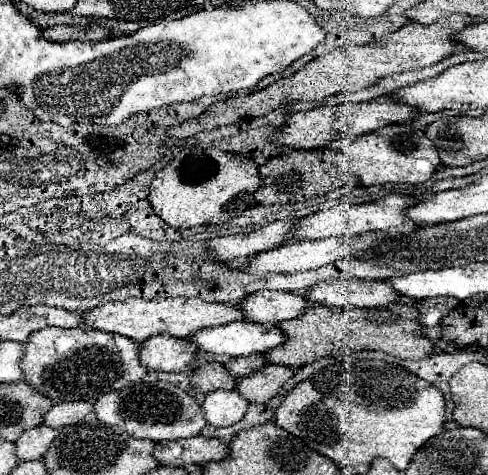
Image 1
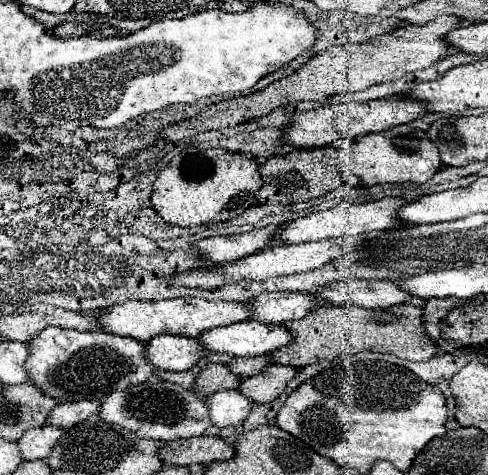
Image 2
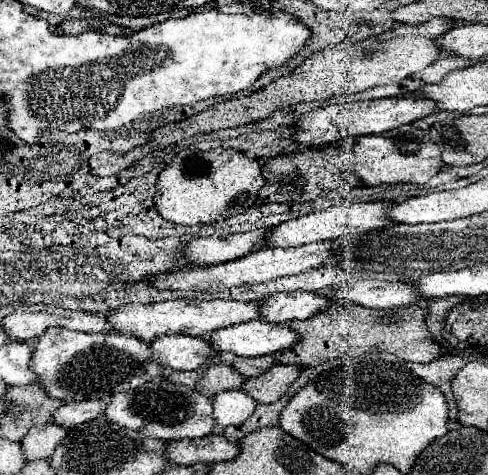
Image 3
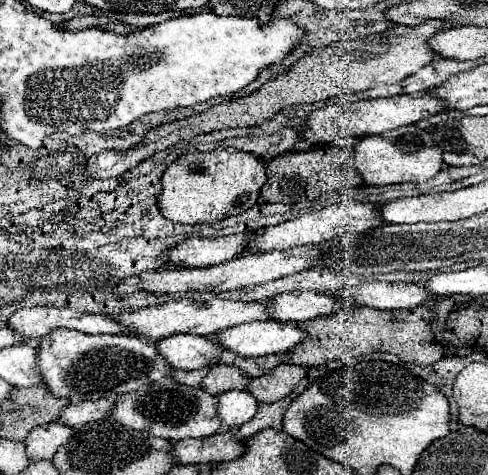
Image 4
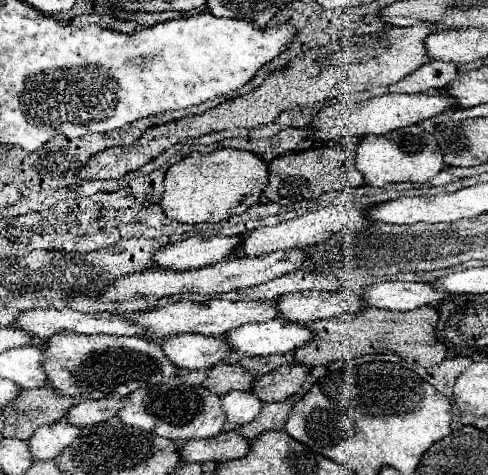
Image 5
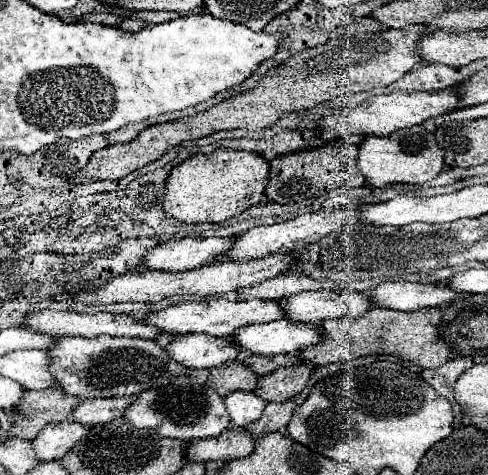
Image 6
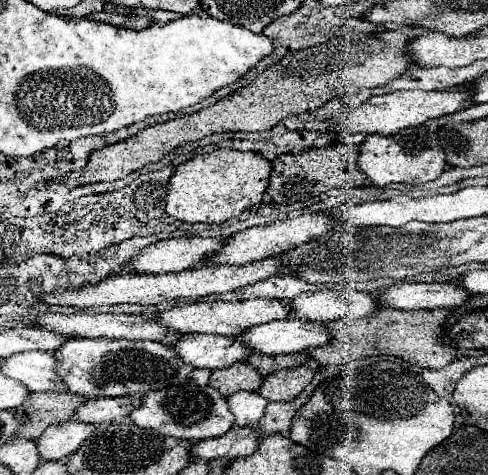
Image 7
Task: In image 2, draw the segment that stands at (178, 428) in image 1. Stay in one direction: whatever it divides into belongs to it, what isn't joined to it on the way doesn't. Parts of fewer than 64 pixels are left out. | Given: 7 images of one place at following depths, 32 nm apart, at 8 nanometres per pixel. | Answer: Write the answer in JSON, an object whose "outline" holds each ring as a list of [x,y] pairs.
{"outline":[[[150,380],[128,390],[116,390],[108,394],[100,402],[98,416],[106,424],[118,424],[120,428],[128,428],[136,436],[162,442],[200,436],[212,426],[204,400],[200,400],[194,392],[184,390],[182,386],[164,380]]]}

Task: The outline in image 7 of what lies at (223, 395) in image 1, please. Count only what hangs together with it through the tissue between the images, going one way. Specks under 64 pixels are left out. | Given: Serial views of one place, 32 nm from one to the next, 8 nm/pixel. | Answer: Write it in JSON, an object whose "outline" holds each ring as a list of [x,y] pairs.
{"outline":[[[236,392],[228,396],[228,408],[236,426],[250,426],[264,416],[266,400],[256,392]]]}

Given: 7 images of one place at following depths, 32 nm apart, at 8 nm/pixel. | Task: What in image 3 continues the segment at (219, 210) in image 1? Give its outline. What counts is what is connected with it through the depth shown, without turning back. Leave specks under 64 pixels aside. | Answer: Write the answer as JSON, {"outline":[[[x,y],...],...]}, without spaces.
{"outline":[[[182,150],[160,172],[156,182],[154,206],[164,220],[196,226],[228,220],[230,216],[246,212],[254,202],[258,190],[264,186],[260,164],[236,150]]]}

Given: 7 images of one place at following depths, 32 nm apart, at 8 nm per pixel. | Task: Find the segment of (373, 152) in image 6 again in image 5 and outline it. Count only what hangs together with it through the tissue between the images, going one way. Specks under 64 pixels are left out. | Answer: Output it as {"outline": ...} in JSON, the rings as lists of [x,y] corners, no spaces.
{"outline":[[[408,126],[384,136],[364,136],[358,144],[356,166],[366,184],[382,188],[392,182],[428,182],[442,170],[444,162],[434,136],[424,132],[420,126]]]}

